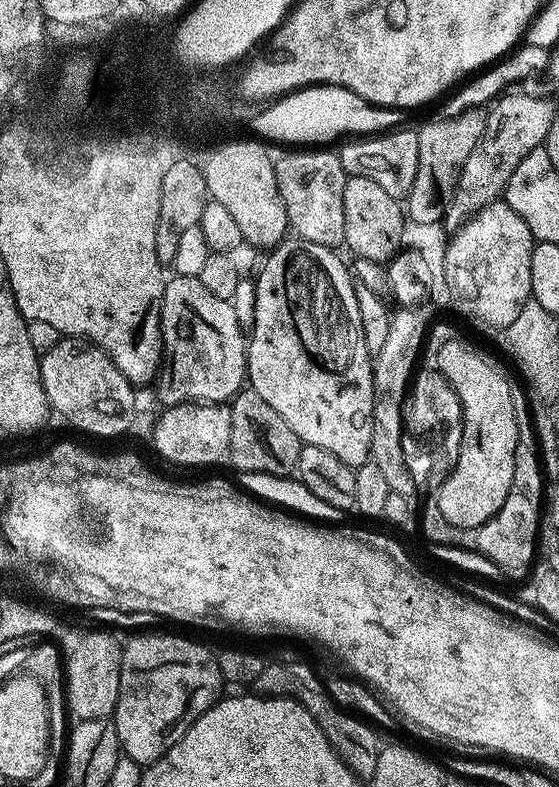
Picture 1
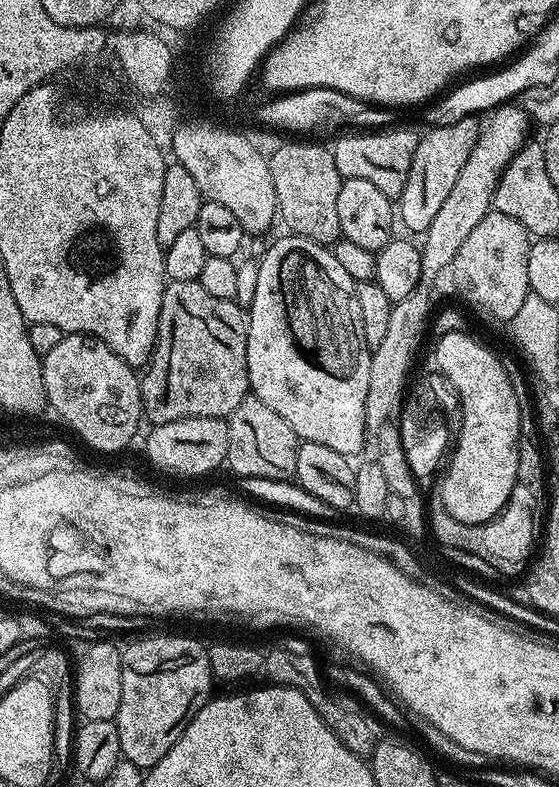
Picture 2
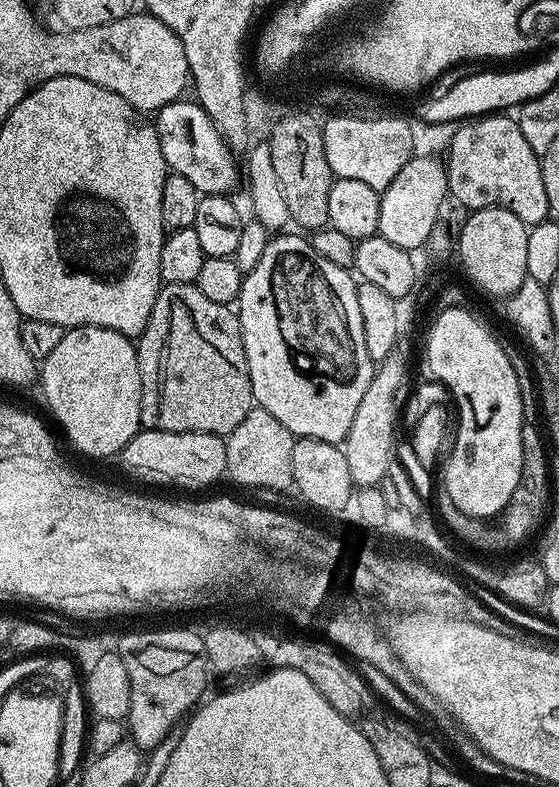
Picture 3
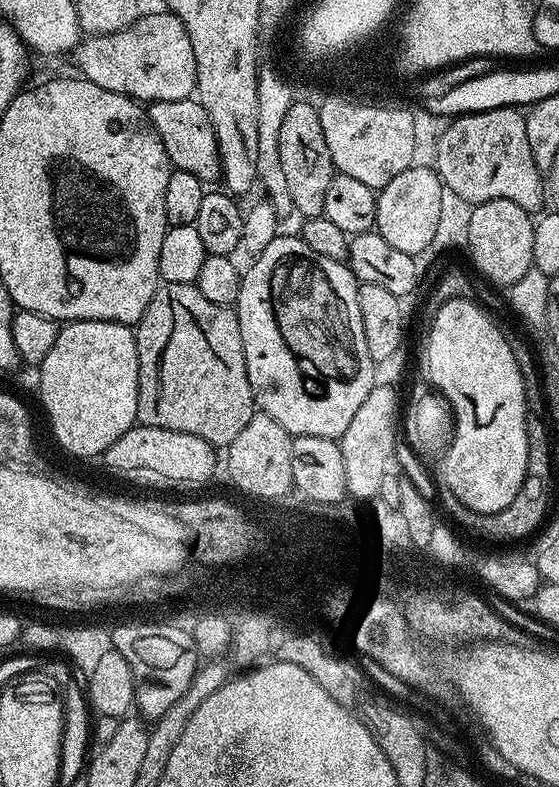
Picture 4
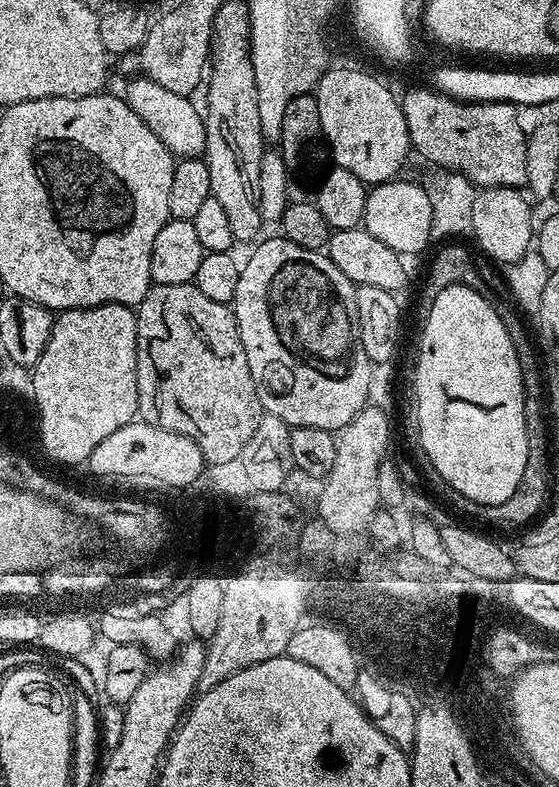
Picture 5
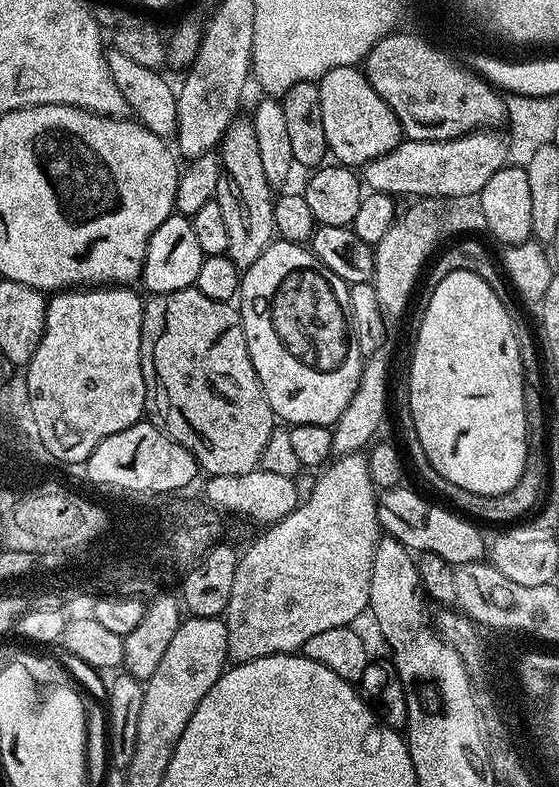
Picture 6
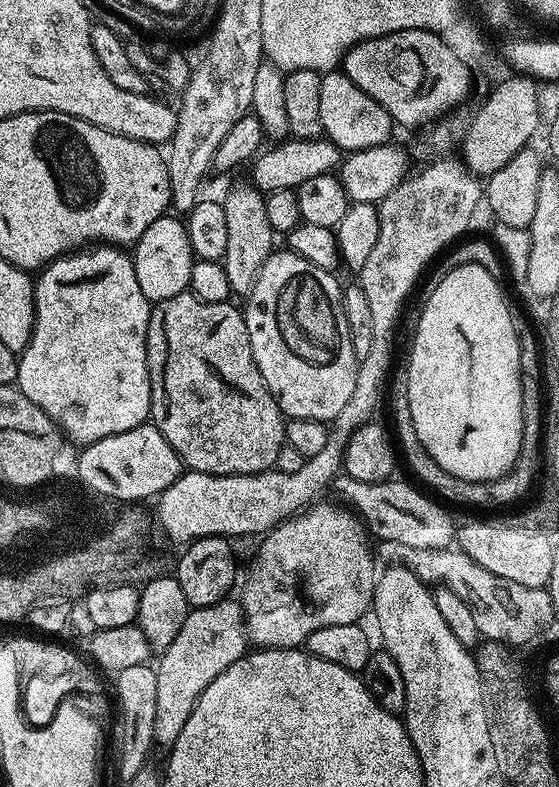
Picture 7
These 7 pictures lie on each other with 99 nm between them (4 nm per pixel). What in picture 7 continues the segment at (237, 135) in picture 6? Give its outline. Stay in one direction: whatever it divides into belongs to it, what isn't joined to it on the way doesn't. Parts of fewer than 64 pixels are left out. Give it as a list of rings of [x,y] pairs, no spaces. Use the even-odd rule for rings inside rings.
[[[244,182],[234,185],[222,196],[222,203],[226,210],[227,227],[226,254],[222,263],[226,270],[226,278],[230,278],[230,290],[237,297],[240,295],[240,298],[244,298],[252,291],[258,278],[258,270],[262,270],[266,258],[274,251],[274,233],[266,214],[266,196],[251,182]]]

